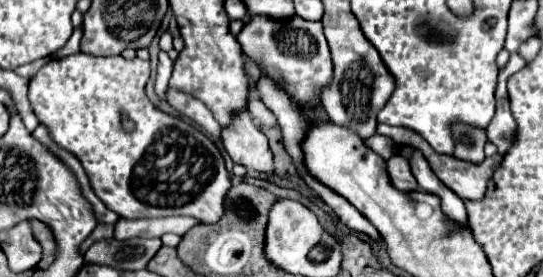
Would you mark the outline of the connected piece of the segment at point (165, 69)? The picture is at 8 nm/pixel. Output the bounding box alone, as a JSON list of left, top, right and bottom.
[155,51,173,99]

